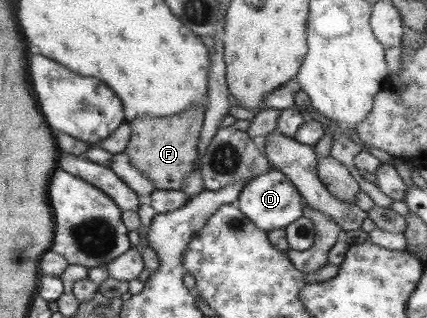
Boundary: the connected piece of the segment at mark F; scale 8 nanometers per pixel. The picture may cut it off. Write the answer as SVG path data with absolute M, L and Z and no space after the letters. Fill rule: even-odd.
M198 105L178 115L168 115L168 117L136 115L128 122L130 138L123 153L128 157L130 165L142 173L142 177L152 181L154 190L182 189L184 179L190 175L198 155L196 145L198 145L198 133L202 127L204 112L205 109Z

